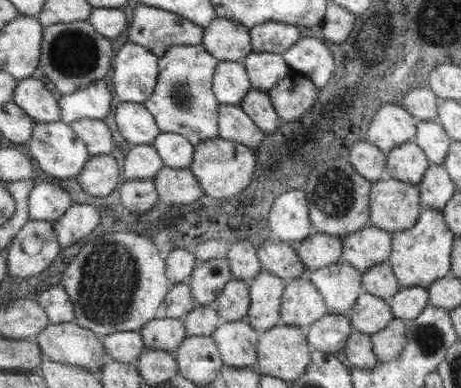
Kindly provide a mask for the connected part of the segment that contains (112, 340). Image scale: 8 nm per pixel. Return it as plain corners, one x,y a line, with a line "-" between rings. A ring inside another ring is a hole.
117,332
101,337
106,353
113,357
114,362
130,364
139,361
146,345
140,332

